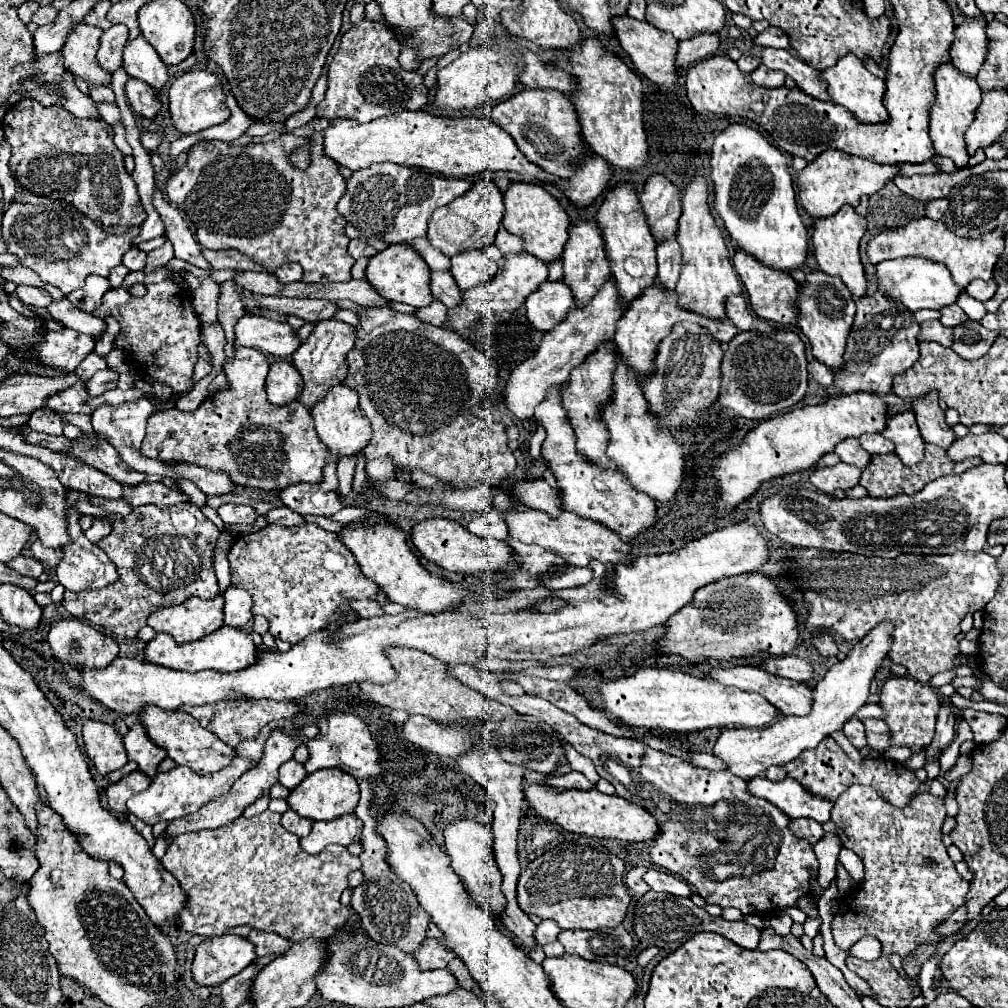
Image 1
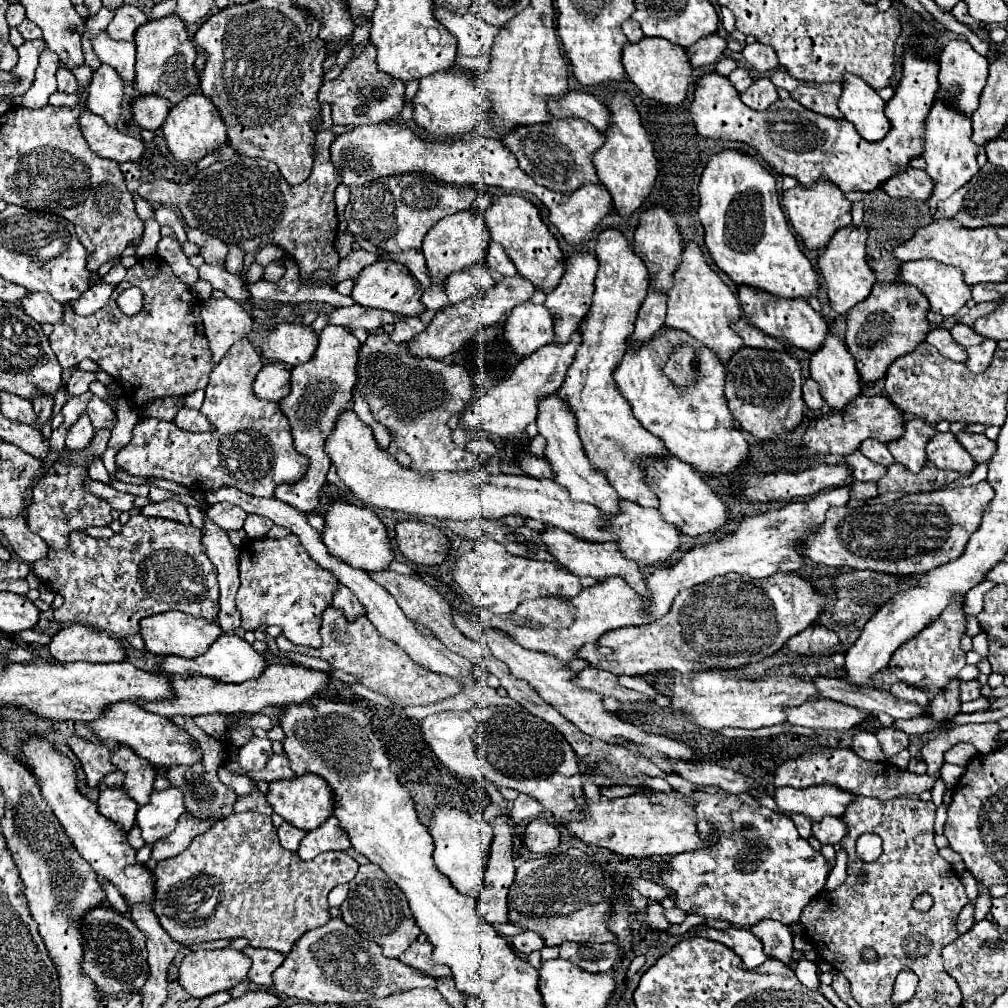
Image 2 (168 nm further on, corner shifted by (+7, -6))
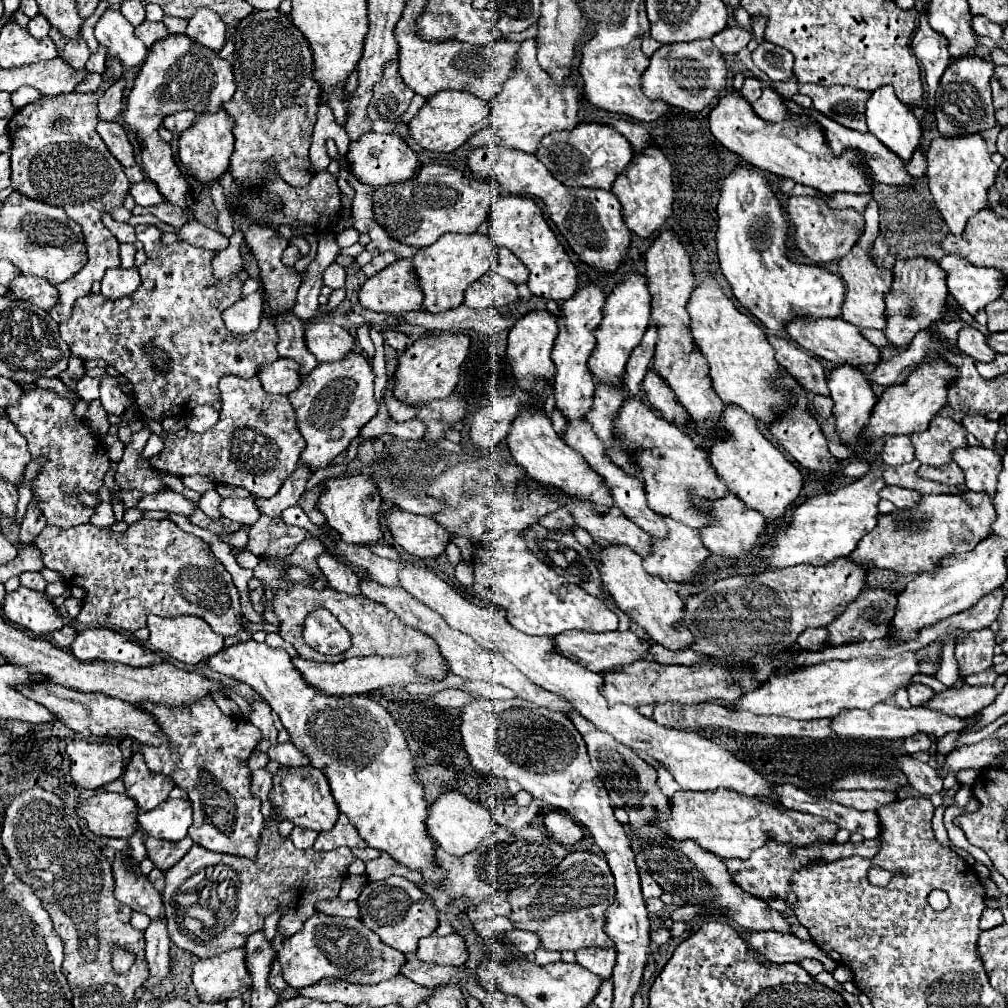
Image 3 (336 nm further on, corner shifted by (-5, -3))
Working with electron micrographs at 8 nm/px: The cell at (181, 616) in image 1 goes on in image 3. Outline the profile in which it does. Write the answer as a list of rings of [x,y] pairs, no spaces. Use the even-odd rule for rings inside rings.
[[[149,616],[147,628],[151,632],[149,642],[155,650],[169,654],[171,658],[197,666],[201,660],[207,660],[209,656],[217,654],[223,648],[223,636],[215,634],[211,626],[203,618],[193,618],[193,616],[181,616],[181,618],[161,618],[161,616]]]

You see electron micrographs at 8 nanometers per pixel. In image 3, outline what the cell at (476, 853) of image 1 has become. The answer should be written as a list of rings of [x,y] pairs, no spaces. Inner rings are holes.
[[[449,790],[449,792],[441,794],[429,806],[429,816],[425,820],[425,826],[427,826],[429,836],[433,840],[437,840],[449,854],[455,854],[455,856],[461,856],[461,854],[467,854],[469,850],[475,850],[495,830],[495,824],[491,820],[489,810],[485,810],[477,802],[469,800],[465,794],[461,794],[457,790]]]

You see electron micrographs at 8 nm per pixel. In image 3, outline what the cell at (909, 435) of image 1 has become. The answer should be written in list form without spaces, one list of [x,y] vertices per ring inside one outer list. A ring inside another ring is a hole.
[[[935,416],[925,432],[911,434],[911,442],[913,442],[913,446],[915,446],[915,458],[917,458],[921,464],[929,464],[929,466],[949,464],[953,450],[967,446],[967,438],[965,438],[963,424],[957,422],[957,420],[953,420],[953,418],[949,418],[949,416]]]

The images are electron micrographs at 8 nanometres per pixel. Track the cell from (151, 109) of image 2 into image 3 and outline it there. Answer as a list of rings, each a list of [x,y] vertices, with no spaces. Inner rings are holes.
[[[185,110],[185,112],[177,112],[177,114],[171,114],[171,116],[167,116],[165,118],[165,122],[163,122],[163,126],[169,130],[169,132],[173,132],[173,134],[183,134],[185,130],[189,130],[189,126],[193,126],[193,122],[195,122],[195,112],[191,112],[191,110]]]

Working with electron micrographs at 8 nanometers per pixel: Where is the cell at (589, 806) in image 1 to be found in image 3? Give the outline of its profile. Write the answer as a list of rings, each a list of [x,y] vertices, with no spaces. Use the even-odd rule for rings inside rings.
[[[711,790],[711,792],[677,792],[671,798],[671,814],[657,814],[657,824],[673,838],[687,840],[693,838],[705,850],[721,858],[749,858],[755,848],[761,848],[767,840],[791,844],[791,846],[811,846],[815,842],[831,844],[839,826],[821,816],[789,810],[737,794],[733,790]]]

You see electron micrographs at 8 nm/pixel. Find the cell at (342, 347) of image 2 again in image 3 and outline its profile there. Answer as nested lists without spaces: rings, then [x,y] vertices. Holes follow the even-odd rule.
[[[349,354],[349,358],[319,364],[309,376],[303,378],[301,386],[289,394],[289,400],[297,412],[297,426],[307,442],[301,454],[301,462],[311,468],[327,468],[329,462],[347,450],[353,438],[359,436],[361,428],[377,414],[377,402],[373,396],[375,374],[371,364],[361,354]]]

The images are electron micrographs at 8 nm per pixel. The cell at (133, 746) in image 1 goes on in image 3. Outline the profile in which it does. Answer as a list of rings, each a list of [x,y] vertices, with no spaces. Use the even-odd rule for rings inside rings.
[[[133,754],[129,766],[123,774],[123,782],[127,788],[127,796],[137,802],[137,808],[141,812],[153,810],[155,806],[165,802],[169,792],[175,786],[175,782],[169,776],[151,772],[145,766],[141,754]]]

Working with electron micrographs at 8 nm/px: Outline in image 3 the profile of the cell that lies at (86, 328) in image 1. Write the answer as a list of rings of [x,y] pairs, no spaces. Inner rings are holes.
[[[19,274],[9,290],[19,298],[19,300],[27,300],[43,310],[51,310],[57,302],[57,290],[55,286],[51,286],[45,278],[39,276],[27,276],[27,274]]]

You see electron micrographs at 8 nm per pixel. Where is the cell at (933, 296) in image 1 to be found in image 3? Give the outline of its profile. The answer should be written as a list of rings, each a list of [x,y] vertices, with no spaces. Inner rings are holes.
[[[949,254],[939,260],[939,266],[947,272],[949,294],[975,316],[989,302],[997,300],[1007,286],[1001,272],[985,266],[975,266],[957,254]]]

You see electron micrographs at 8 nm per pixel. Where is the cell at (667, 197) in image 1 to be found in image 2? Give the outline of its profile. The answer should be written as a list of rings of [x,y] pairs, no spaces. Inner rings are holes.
[[[651,205],[639,215],[639,225],[633,237],[633,249],[647,265],[651,287],[661,289],[661,293],[667,293],[673,285],[673,269],[681,255],[681,233],[675,219],[667,213],[663,205]]]

